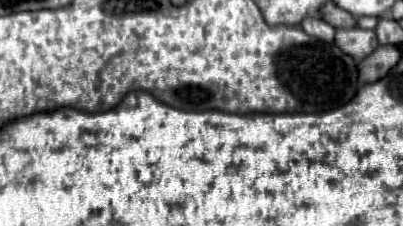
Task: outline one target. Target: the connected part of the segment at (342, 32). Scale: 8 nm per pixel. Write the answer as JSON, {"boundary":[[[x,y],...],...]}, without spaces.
{"boundary":[[[336,29],[336,39],[334,39],[336,47],[354,57],[356,61],[362,61],[362,57],[370,55],[370,49],[376,49],[378,39],[374,37],[374,31],[366,31],[366,29]]]}

